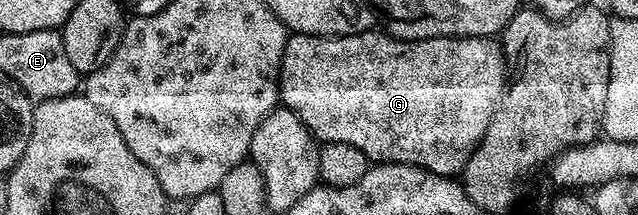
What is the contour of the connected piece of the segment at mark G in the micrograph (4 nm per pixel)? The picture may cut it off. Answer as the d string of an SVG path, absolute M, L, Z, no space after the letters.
M376 31L353 36L289 35L280 63L283 107L291 110L317 141L358 146L368 161L376 164L409 164L439 176L459 177L502 102L506 57L501 41L486 36L396 40Z

